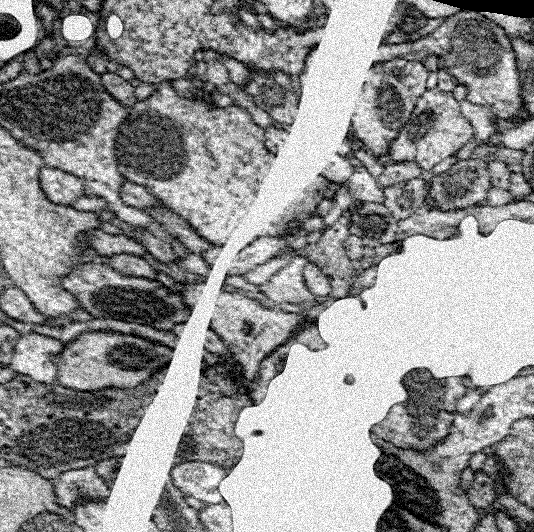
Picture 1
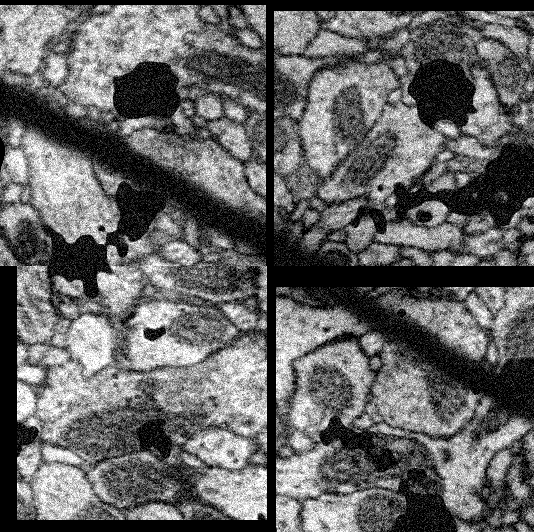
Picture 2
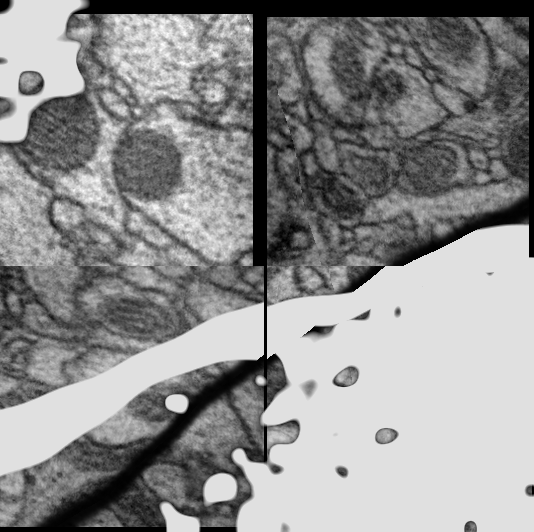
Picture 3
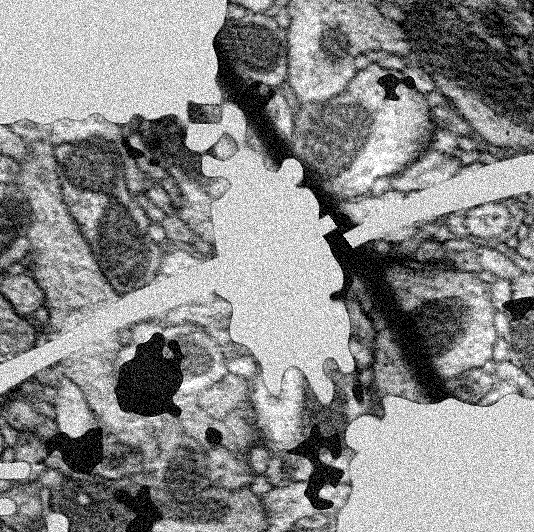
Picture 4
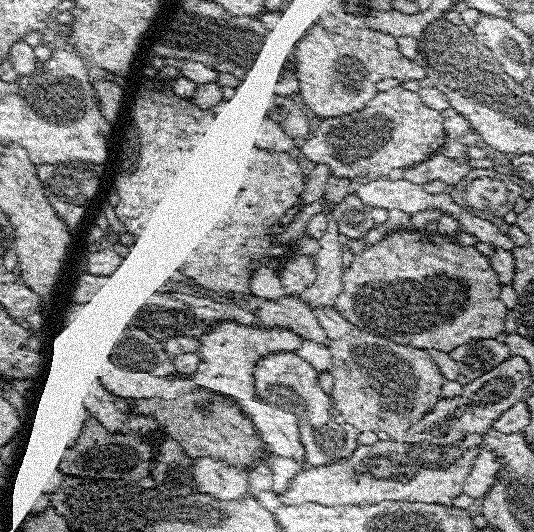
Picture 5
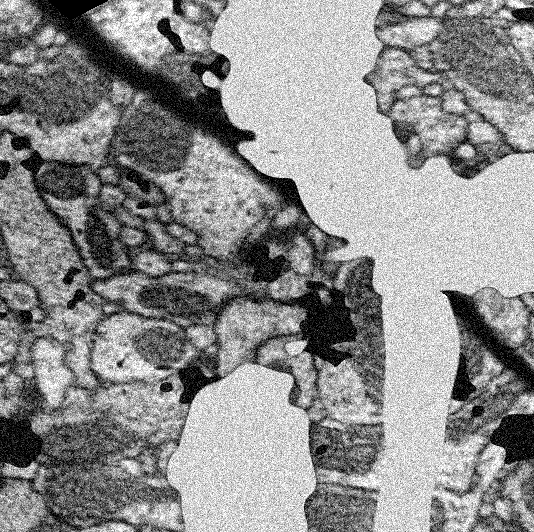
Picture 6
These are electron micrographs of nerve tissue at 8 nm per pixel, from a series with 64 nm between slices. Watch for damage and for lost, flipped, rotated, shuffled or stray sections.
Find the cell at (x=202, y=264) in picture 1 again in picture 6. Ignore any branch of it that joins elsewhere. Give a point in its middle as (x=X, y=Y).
(x=167, y=244)

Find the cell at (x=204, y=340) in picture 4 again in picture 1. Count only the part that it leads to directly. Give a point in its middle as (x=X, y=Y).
(x=98, y=361)

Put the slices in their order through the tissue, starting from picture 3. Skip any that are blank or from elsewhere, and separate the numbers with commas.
3, 1, 2, 6, 5, 4

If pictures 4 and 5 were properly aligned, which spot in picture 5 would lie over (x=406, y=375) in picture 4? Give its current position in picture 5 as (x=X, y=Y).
(x=366, y=387)

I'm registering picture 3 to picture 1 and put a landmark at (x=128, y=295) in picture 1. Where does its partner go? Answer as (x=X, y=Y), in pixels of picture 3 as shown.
(x=145, y=311)

